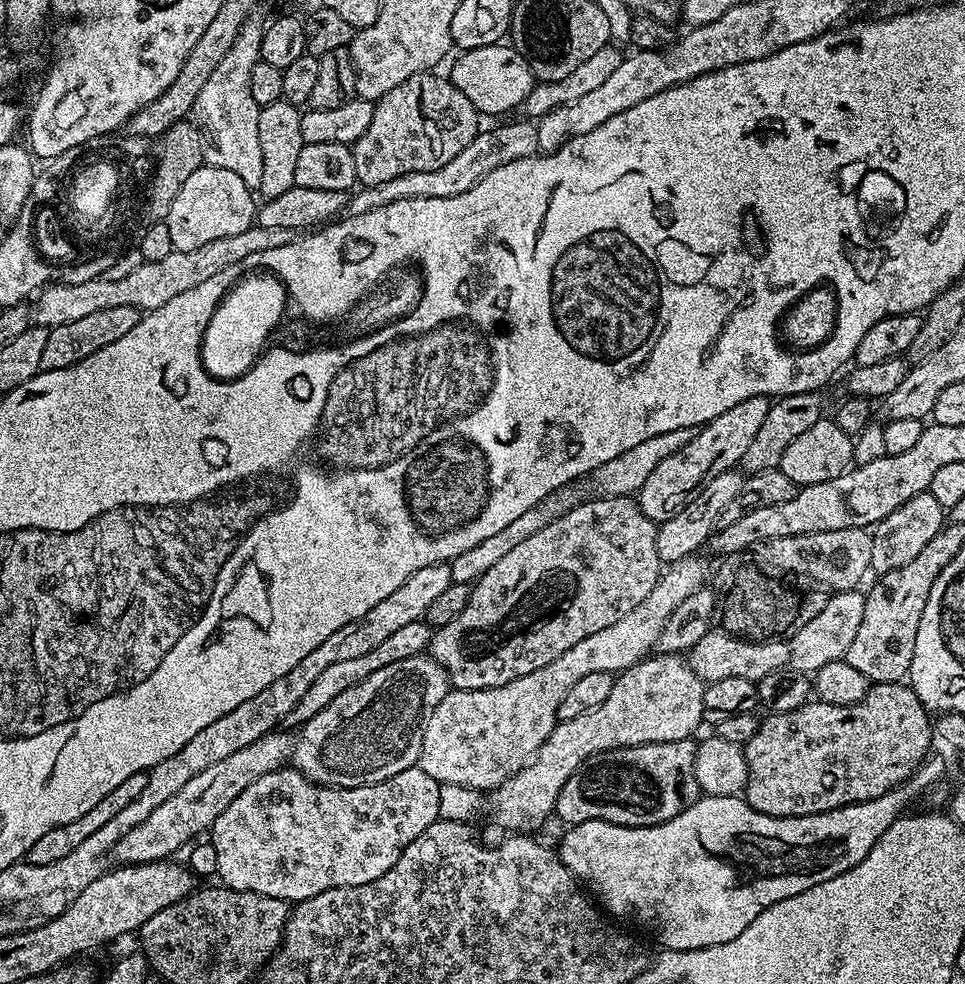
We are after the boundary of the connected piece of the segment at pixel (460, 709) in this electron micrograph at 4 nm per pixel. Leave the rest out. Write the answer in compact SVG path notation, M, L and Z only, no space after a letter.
M696 556L689 557L687 560L667 565L661 571L660 580L654 590L650 590L650 594L646 594L646 598L642 598L642 602L634 606L634 610L626 614L626 618L618 618L618 622L613 622L603 630L597 630L595 634L590 634L590 638L582 638L582 642L570 646L566 654L554 658L550 666L542 666L542 670L534 670L534 674L522 674L522 678L514 678L514 682L506 682L506 686L448 691L446 698L432 704L427 713L418 767L426 770L426 774L430 774L430 778L434 778L440 785L453 784L469 790L495 790L500 784L505 784L515 772L522 770L524 765L535 757L536 751L550 738L558 723L558 706L562 706L562 698L566 698L566 693L574 687L574 682L579 682L586 674L595 674L597 670L613 674L624 672L655 649L658 638L674 610L678 610L678 606L686 602L690 594L709 583L708 564L700 559Z

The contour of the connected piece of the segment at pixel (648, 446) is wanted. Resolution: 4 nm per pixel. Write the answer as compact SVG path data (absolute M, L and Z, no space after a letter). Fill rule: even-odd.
M683 428L682 430L670 430L666 434L658 434L654 438L646 438L644 442L638 442L638 446L634 446L634 450L626 450L626 454L598 466L590 473L592 488L596 492L592 492L590 485L584 484L588 482L576 482L569 487L551 492L549 496L538 502L538 506L530 506L530 510L526 510L526 514L514 518L514 522L508 523L500 533L478 542L478 546L466 550L465 553L458 554L458 558L454 558L450 562L452 582L471 585L479 580L482 574L486 574L486 570L490 570L490 566L496 565L509 550L514 550L514 546L518 546L518 542L526 542L526 538L530 538L530 534L538 534L538 530L542 530L542 526L550 526L550 522L554 522L576 505L583 504L593 493L597 497L632 496L639 493L642 482L646 482L646 478L650 478L654 466L658 466L658 462L662 462L662 458L670 458L670 454L678 452L682 446L690 443L693 435L693 429Z

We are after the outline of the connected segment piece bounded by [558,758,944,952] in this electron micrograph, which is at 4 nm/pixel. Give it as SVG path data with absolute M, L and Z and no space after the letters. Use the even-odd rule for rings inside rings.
M929 758L912 773L911 778L891 792L873 800L809 816L771 816L754 810L747 799L740 796L701 795L674 818L654 826L627 828L601 820L573 824L563 833L564 845L559 845L558 851L560 860L576 875L581 885L586 886L601 909L612 908L611 915L617 921L636 915L637 922L650 935L656 936L661 949L685 952L722 946L734 942L734 938L738 938L738 934L742 934L762 910L779 905L786 898L796 898L802 890L810 890L810 886L838 878L838 874L850 870L850 866L858 866L858 862L870 854L874 842L878 842L893 822L905 815L907 808L904 807L919 792L938 783L943 772L943 762Z

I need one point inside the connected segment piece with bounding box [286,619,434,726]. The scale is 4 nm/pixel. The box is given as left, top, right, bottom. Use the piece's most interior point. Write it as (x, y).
(415, 639)

